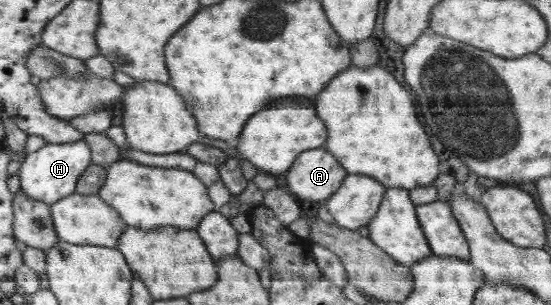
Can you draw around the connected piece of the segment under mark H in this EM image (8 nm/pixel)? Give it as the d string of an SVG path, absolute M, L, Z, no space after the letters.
M86 140L73 143L49 143L35 153L31 153L17 166L20 175L21 191L50 205L75 194L79 182L93 164L93 150Z

